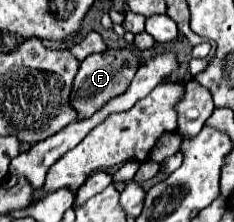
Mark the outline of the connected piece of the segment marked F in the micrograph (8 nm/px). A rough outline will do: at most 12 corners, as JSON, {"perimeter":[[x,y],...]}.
{"perimeter":[[129,48],[87,56],[71,90],[79,120],[129,88]]}

